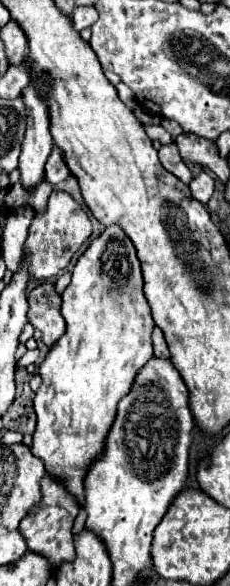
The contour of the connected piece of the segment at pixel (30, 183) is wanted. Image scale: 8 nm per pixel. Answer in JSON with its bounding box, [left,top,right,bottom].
[19,85,53,189]

